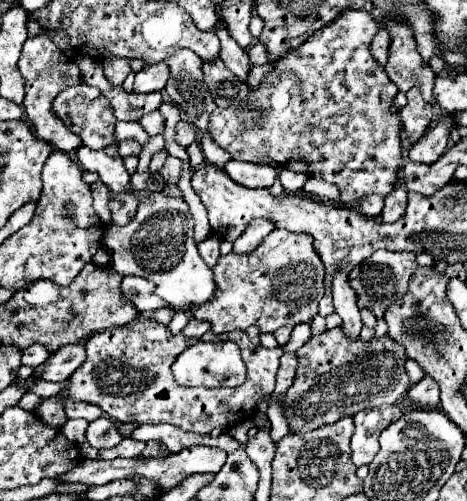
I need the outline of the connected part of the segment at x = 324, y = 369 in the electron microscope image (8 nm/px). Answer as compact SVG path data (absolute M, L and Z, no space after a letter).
M332 328L320 336L312 336L302 348L296 350L296 358L298 358L298 370L294 382L280 400L292 434L304 434L316 430L318 426L334 424L342 416L352 416L360 410L394 404L408 390L408 376L404 370L406 354L402 352L402 346L394 344L394 340L390 340L388 336L372 338L370 342L362 342L360 338L346 340L340 328Z

